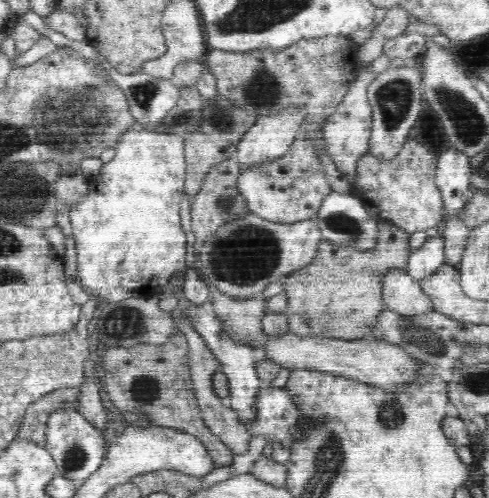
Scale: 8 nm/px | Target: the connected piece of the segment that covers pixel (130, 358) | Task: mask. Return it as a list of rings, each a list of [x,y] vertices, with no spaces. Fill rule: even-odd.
[[[178,329],[164,344],[142,343],[128,348],[106,347],[104,356],[98,359],[102,364],[102,373],[99,374],[102,389],[121,411],[148,413],[150,420],[158,427],[173,428],[195,436],[207,448],[208,455],[213,460],[213,468],[232,466],[235,454],[205,425],[191,381],[188,351],[185,334]]]

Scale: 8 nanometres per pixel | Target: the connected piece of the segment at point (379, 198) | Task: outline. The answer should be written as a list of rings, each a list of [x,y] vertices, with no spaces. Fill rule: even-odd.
[[[425,118],[425,126],[428,126],[422,132],[425,146],[420,141],[408,139],[392,162],[375,159],[369,151],[366,152],[357,167],[358,189],[352,193],[363,200],[370,217],[378,222],[394,224],[410,234],[432,227],[441,228],[446,216],[442,195],[435,181],[435,172],[438,156],[451,144],[439,124],[438,118]],[[426,120],[430,120],[430,124],[426,124]]]

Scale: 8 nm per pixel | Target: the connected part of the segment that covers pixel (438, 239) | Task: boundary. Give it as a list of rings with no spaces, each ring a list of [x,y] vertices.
[[[440,231],[410,253],[406,272],[420,282],[420,279],[431,276],[445,263],[445,244]]]

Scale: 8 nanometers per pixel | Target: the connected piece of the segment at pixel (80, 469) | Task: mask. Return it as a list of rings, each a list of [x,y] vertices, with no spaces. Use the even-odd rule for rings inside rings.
[[[69,406],[56,409],[49,416],[45,439],[45,447],[56,463],[57,472],[76,482],[84,482],[93,472],[96,472],[107,453],[108,443],[102,431],[84,418],[77,409]]]

